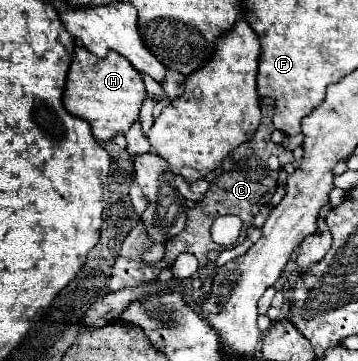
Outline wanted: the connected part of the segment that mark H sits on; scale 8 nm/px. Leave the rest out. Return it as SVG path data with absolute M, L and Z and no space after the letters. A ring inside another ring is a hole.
M77 47L77 57L73 59L73 71L67 73L67 85L63 93L63 105L75 117L89 121L93 137L103 143L115 135L125 135L139 117L139 109L147 97L143 75L133 69L133 65L121 55L109 51L107 59L97 59L89 55L85 47Z

